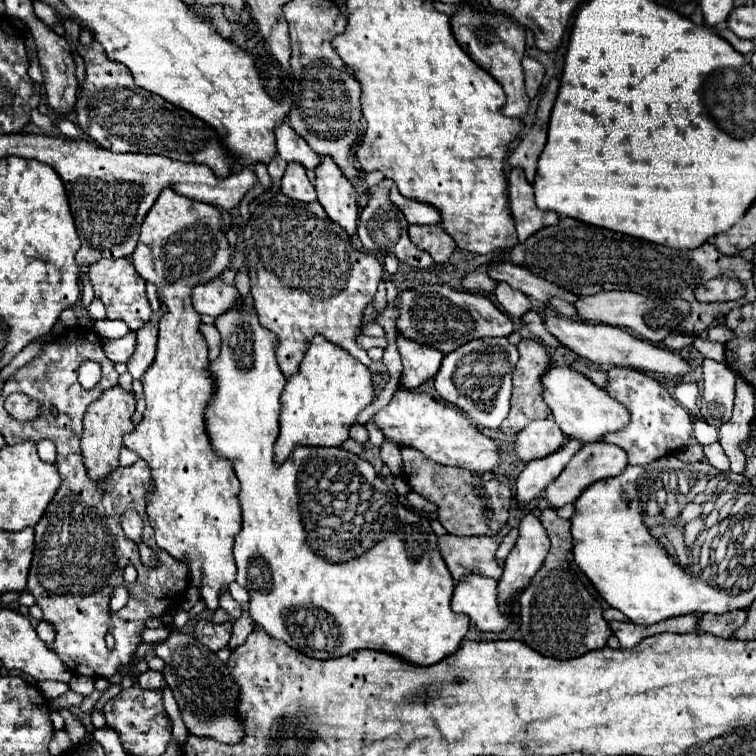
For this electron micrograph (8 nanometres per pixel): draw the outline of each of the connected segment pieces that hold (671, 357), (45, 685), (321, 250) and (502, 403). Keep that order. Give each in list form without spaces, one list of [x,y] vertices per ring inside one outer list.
[[[551,316],[545,318],[545,328],[559,338],[559,342],[569,348],[571,352],[575,352],[577,356],[595,362],[595,364],[613,364],[613,366],[629,366],[635,370],[649,370],[649,372],[657,372],[661,376],[685,376],[691,372],[691,366],[687,360],[679,358],[677,354],[657,348],[649,342],[637,340],[635,336],[631,336],[629,332],[615,328],[615,326],[607,326],[607,324],[587,324],[583,320],[571,320],[565,316]]]
[[[51,680],[39,682],[37,686],[39,686],[39,690],[41,690],[45,696],[49,696],[49,698],[59,698],[63,692],[69,690],[69,686],[67,686],[65,682],[51,682]]]
[[[275,200],[261,202],[251,214],[243,236],[245,236],[245,252],[249,256],[249,264],[257,272],[257,280],[251,290],[251,296],[255,300],[255,312],[259,316],[261,326],[279,336],[277,360],[285,378],[293,376],[299,370],[299,364],[309,348],[307,344],[313,340],[315,334],[325,336],[329,342],[347,350],[361,364],[369,366],[371,358],[357,344],[357,336],[361,334],[363,328],[361,322],[363,310],[373,300],[377,284],[381,282],[383,268],[379,260],[373,254],[357,250],[351,238],[347,238],[343,230],[339,230],[339,226],[335,226],[335,222],[327,218],[319,202],[307,206],[303,206],[303,202],[291,202],[291,204],[279,204]]]
[[[479,338],[449,352],[435,376],[435,390],[439,396],[461,408],[479,428],[495,430],[507,418],[511,398],[511,374],[519,360],[517,346],[507,338]]]

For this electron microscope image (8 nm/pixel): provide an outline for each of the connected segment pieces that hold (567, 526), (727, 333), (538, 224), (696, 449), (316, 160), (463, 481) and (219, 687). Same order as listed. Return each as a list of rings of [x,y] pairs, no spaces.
[[[553,508],[543,510],[539,520],[549,536],[551,550],[541,570],[519,598],[519,630],[523,634],[523,642],[535,652],[557,660],[579,658],[591,650],[605,648],[613,632],[603,620],[599,602],[577,580],[567,560],[571,554],[571,522],[559,518]]]
[[[713,326],[713,328],[709,328],[709,332],[707,332],[707,338],[709,340],[713,340],[713,342],[721,342],[721,344],[727,344],[729,340],[733,340],[735,338],[735,332],[733,330],[727,330],[727,326]]]
[[[513,168],[509,174],[509,202],[513,218],[517,222],[519,242],[525,242],[531,234],[539,232],[541,228],[555,226],[555,222],[559,222],[557,212],[545,212],[535,206],[533,186],[525,180],[523,170],[519,168]]]
[[[689,444],[685,448],[679,450],[679,454],[675,454],[679,460],[683,462],[701,462],[705,456],[703,456],[703,446],[701,444]]]
[[[287,122],[277,126],[275,132],[277,132],[277,150],[283,160],[297,162],[307,170],[315,170],[321,164],[321,158],[307,146],[307,142],[303,142],[303,138],[299,138],[299,134],[295,134],[295,130],[291,130]]]
[[[401,446],[403,456],[403,478],[423,498],[437,506],[437,518],[449,534],[455,536],[495,536],[507,524],[511,506],[509,480],[493,472],[493,480],[483,480],[481,474],[473,474],[463,468],[451,468],[429,458],[415,448]]]
[[[171,628],[169,638],[155,644],[155,656],[165,662],[163,678],[173,690],[187,732],[213,738],[221,744],[239,744],[243,738],[243,722],[237,716],[239,684],[217,654],[207,650],[195,636],[187,636],[185,632]]]

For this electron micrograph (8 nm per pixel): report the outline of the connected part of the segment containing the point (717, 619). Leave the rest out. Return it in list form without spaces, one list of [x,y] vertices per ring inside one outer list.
[[[735,610],[731,614],[701,614],[697,622],[699,632],[707,632],[719,638],[733,638],[735,630],[743,626],[747,620],[745,610]]]

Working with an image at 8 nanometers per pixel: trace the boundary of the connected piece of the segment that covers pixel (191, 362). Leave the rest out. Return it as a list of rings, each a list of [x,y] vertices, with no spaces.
[[[163,190],[141,224],[141,236],[131,258],[139,276],[157,286],[159,300],[167,306],[167,314],[159,322],[157,356],[141,376],[147,410],[143,420],[137,424],[137,430],[127,434],[125,446],[137,452],[137,456],[151,468],[153,490],[147,496],[147,514],[155,530],[157,546],[169,552],[175,560],[179,558],[179,562],[187,562],[189,586],[199,590],[209,610],[217,610],[221,586],[231,584],[237,574],[233,560],[233,538],[241,530],[241,506],[237,500],[239,480],[227,460],[215,458],[203,426],[203,410],[215,388],[213,378],[207,372],[207,342],[199,334],[201,318],[191,304],[191,290],[199,282],[217,278],[231,262],[231,248],[221,226],[221,212],[211,204],[189,200],[175,190]]]

